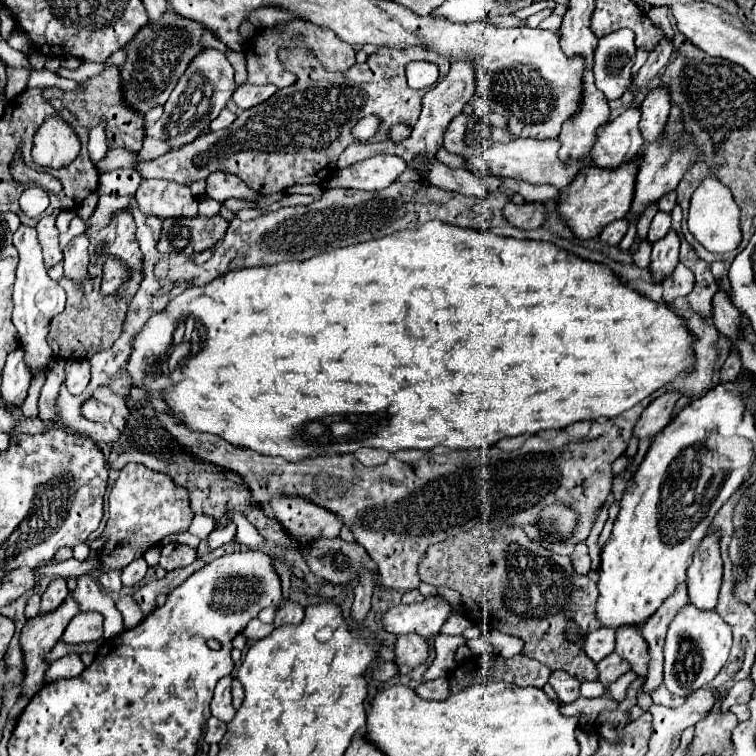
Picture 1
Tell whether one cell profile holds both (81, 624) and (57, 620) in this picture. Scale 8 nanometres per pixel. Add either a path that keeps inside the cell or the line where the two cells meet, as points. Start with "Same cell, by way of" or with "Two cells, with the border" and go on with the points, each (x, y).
Two cells, with the border (62, 638), (64, 631), (66, 630), (66, 627), (68, 627), (70, 621), (79, 612)

